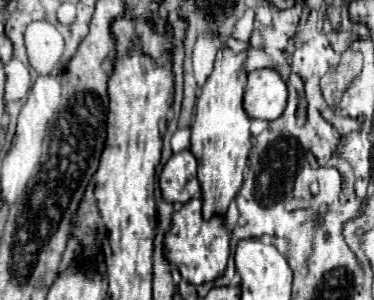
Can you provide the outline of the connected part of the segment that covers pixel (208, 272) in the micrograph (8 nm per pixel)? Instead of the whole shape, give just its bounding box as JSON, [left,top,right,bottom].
[164,198,230,284]

